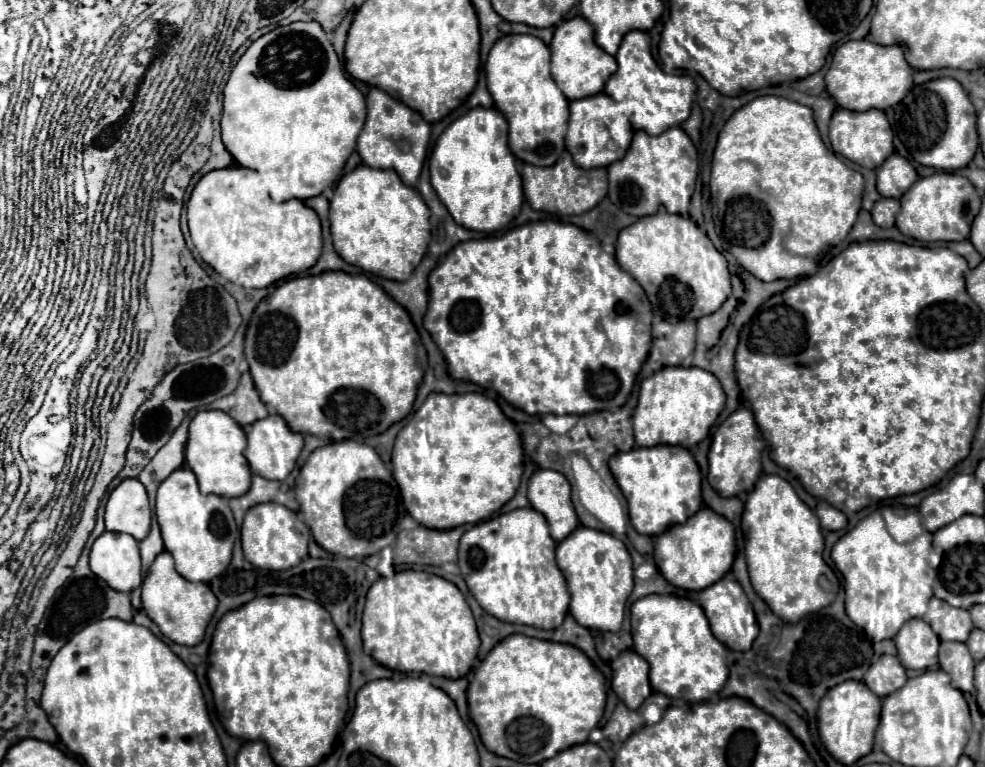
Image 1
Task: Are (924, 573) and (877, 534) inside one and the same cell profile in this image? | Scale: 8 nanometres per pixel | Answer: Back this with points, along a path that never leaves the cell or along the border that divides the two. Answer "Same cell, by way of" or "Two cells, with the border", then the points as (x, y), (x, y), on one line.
Same cell, by way of (913, 573), (895, 553)

